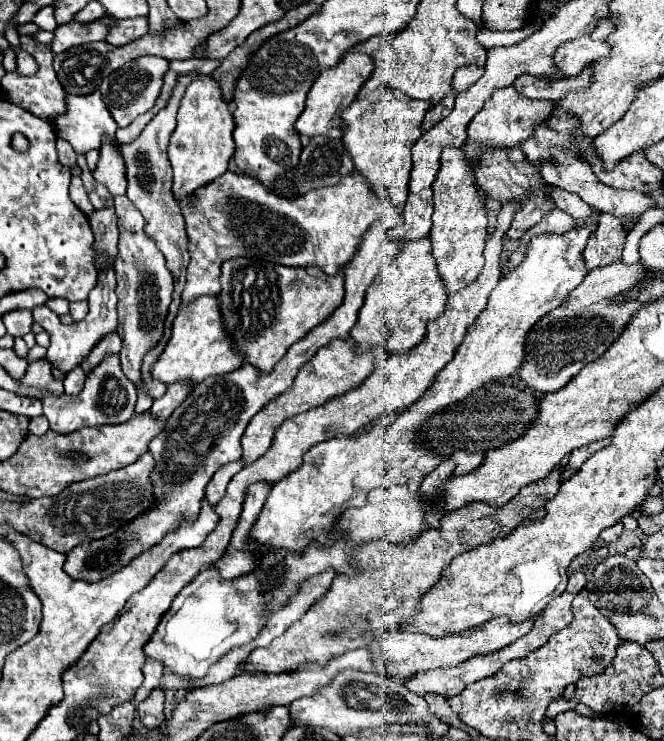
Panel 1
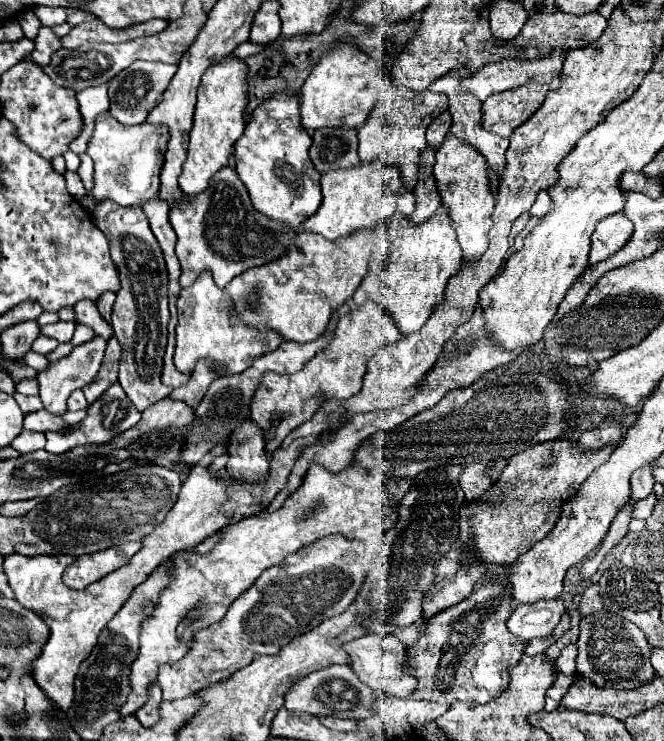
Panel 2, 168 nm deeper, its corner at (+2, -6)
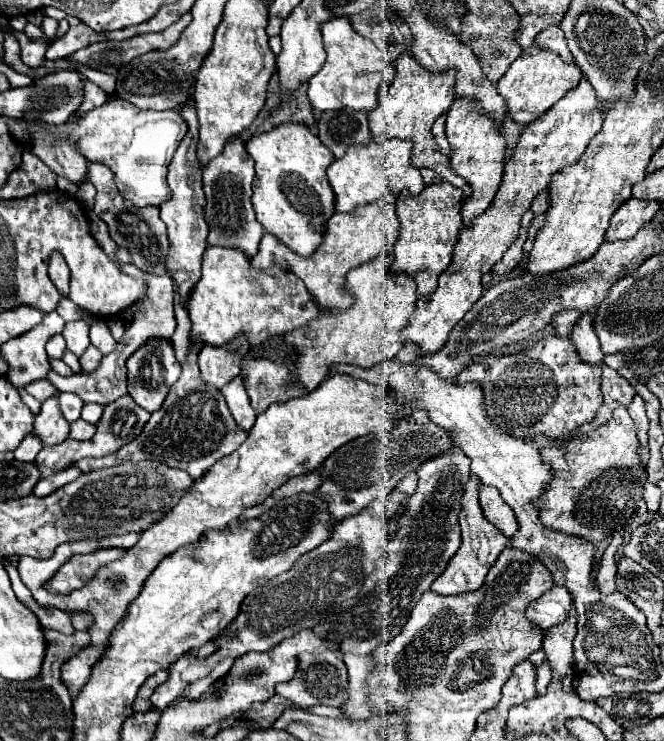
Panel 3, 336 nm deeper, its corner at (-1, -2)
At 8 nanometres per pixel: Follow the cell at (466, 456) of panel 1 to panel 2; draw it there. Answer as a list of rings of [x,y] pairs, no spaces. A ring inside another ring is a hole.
[[[471,463],[461,473],[461,487],[465,491],[465,503],[475,503],[477,497],[485,495],[485,491],[491,487],[491,477],[485,473],[487,463]]]

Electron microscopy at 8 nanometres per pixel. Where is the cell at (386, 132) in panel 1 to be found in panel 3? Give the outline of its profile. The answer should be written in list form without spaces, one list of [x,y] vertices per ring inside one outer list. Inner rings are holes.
[[[408,53],[400,55],[396,61],[396,77],[390,87],[385,87],[378,91],[378,107],[370,113],[370,131],[374,139],[402,139],[412,143],[412,165],[416,169],[432,169],[436,171],[442,179],[450,181],[452,185],[460,187],[464,195],[468,195],[468,187],[458,179],[458,175],[448,167],[448,157],[440,153],[440,147],[436,145],[432,137],[432,123],[442,115],[448,113],[450,105],[454,101],[454,77],[450,71],[442,75],[430,75],[416,63],[416,59]]]

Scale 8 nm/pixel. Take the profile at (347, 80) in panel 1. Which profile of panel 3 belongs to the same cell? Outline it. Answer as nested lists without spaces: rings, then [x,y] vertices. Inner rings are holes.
[[[336,17],[324,23],[322,37],[324,37],[326,63],[308,81],[310,83],[308,99],[314,111],[324,113],[324,111],[346,109],[346,107],[354,111],[372,111],[378,103],[380,87],[382,86],[382,89],[390,87],[396,74],[396,61],[390,61],[390,47],[382,43],[376,45],[372,39],[358,35],[346,17]]]

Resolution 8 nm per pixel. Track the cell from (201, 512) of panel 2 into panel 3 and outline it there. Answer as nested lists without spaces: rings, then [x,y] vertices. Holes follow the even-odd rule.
[[[340,373],[332,375],[326,381],[322,381],[314,391],[310,391],[306,397],[294,397],[286,403],[272,403],[266,413],[258,415],[242,447],[218,459],[218,463],[214,463],[210,471],[206,471],[184,495],[176,493],[172,497],[172,505],[176,503],[178,505],[164,519],[156,521],[140,535],[128,533],[128,535],[118,535],[108,539],[84,539],[64,543],[58,546],[58,551],[46,561],[38,561],[34,557],[20,557],[18,559],[20,579],[32,591],[34,599],[40,605],[56,607],[66,613],[86,611],[94,619],[92,625],[88,627],[90,645],[84,647],[82,653],[66,659],[66,663],[62,663],[60,667],[60,679],[62,683],[66,683],[72,695],[76,695],[88,681],[92,665],[104,653],[102,649],[106,647],[106,635],[110,635],[116,623],[124,617],[128,603],[138,595],[146,575],[154,571],[158,561],[174,553],[178,547],[198,541],[206,529],[222,529],[226,525],[236,523],[244,509],[264,503],[264,499],[272,495],[272,491],[282,487],[290,477],[314,471],[326,461],[326,457],[332,451],[336,451],[344,443],[360,435],[366,435],[370,431],[382,431],[382,429],[394,427],[396,407],[390,399],[382,399],[382,397],[384,397],[384,391],[376,385],[370,385],[368,381],[354,379],[350,375],[340,375]],[[109,547],[126,547],[128,551],[122,559],[102,567],[86,587],[76,589],[68,595],[52,593],[46,589],[46,583],[54,577],[58,567],[66,563],[70,557]]]

